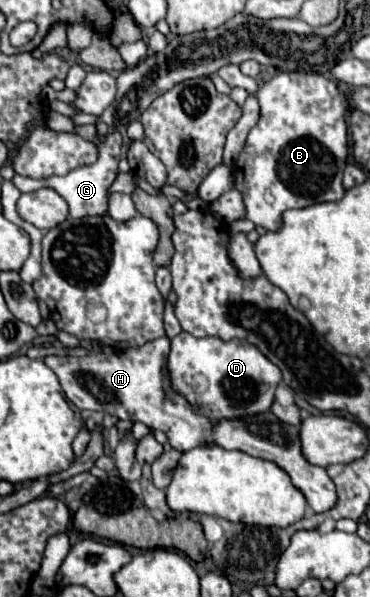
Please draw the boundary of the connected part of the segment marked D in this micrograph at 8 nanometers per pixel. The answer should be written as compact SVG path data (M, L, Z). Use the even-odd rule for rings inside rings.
M180 332L172 338L172 350L168 354L170 386L176 394L184 396L210 422L240 420L246 416L268 412L274 402L276 386L282 382L282 372L272 364L254 344L232 338L228 342L206 336L196 338L188 332Z

